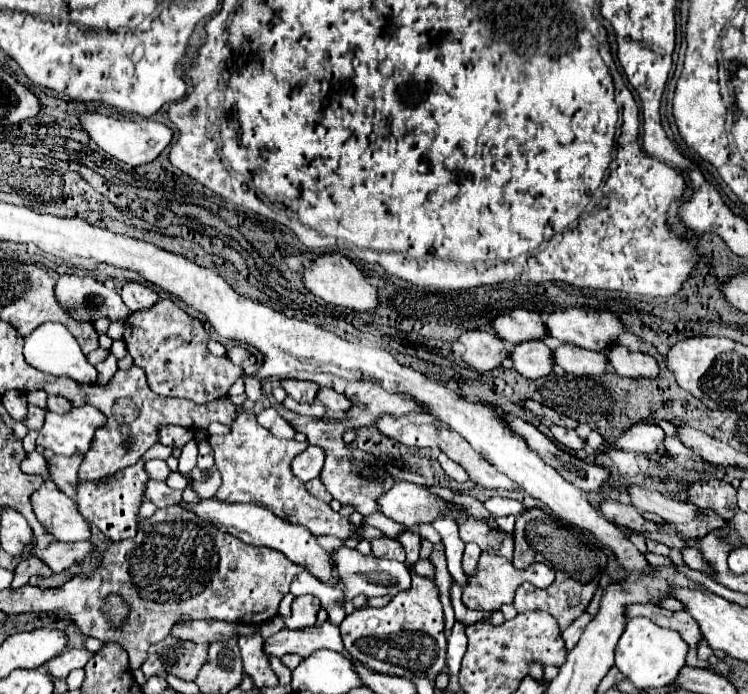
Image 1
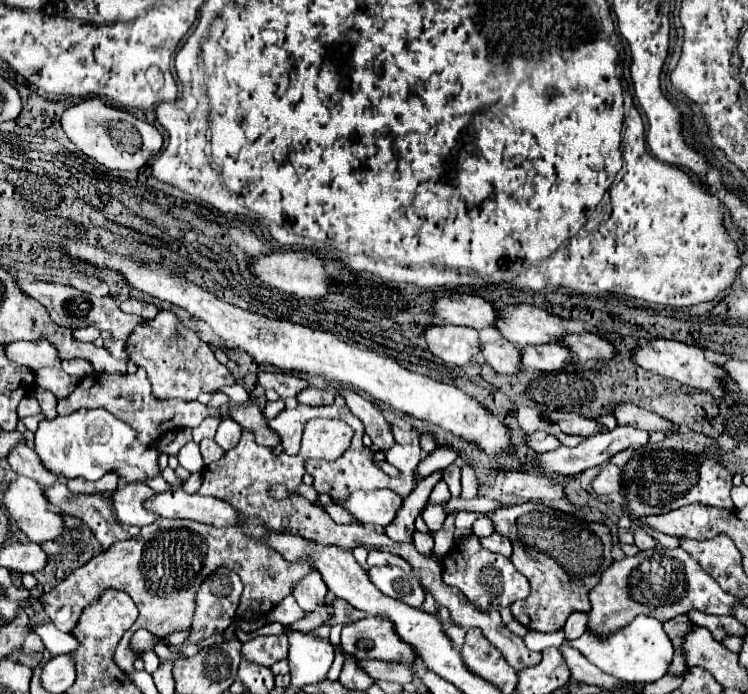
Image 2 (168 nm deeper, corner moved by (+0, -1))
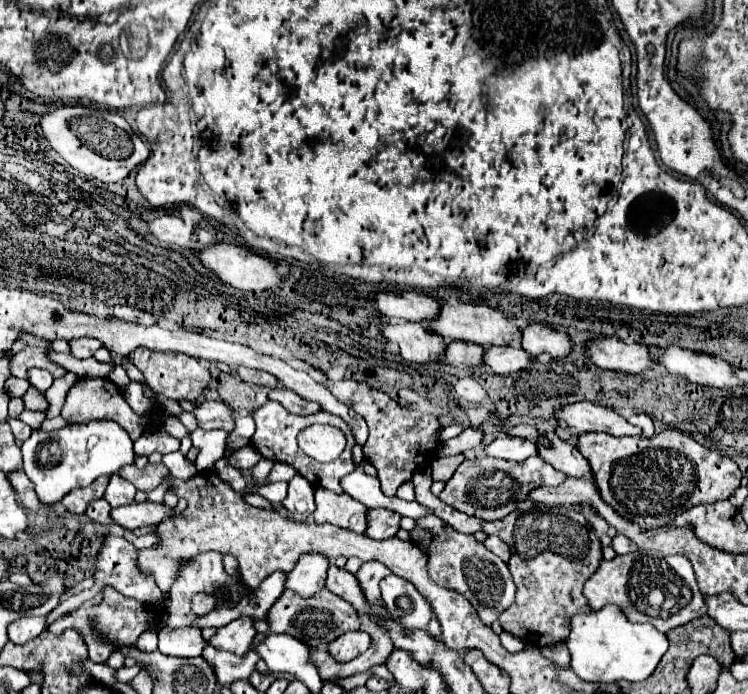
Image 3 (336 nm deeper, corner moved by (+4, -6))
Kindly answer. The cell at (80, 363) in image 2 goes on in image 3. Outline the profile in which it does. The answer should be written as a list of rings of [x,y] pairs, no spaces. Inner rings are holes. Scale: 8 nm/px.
[[[34,369],[34,371],[28,371],[28,381],[30,381],[30,385],[34,385],[38,391],[44,393],[44,391],[52,385],[54,377],[52,377],[48,371],[38,371],[38,369]]]

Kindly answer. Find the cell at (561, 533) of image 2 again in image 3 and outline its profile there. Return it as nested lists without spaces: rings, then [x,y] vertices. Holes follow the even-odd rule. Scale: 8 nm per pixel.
[[[422,467],[412,477],[416,487],[416,501],[420,505],[430,507],[434,515],[438,515],[444,523],[460,533],[472,535],[476,531],[484,531],[488,535],[498,535],[510,547],[512,557],[508,561],[508,569],[518,587],[518,593],[516,601],[500,615],[502,629],[534,647],[548,647],[564,641],[570,633],[570,619],[580,613],[590,613],[590,607],[582,595],[582,585],[588,577],[592,577],[602,561],[602,545],[590,521],[582,513],[570,511],[566,507],[512,511],[504,519],[496,521],[474,519],[432,495],[430,473],[430,467]]]

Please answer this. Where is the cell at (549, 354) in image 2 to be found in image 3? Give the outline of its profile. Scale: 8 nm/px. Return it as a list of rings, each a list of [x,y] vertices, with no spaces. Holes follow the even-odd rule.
[[[490,347],[486,349],[484,363],[498,375],[508,375],[516,371],[524,371],[534,365],[534,357],[526,353],[522,347]]]

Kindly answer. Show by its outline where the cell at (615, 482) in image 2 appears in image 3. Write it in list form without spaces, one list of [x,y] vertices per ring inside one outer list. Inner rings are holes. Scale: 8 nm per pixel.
[[[548,431],[548,433],[544,433],[548,439],[550,439],[550,443],[552,443],[552,447],[550,449],[544,449],[544,447],[540,447],[538,445],[538,449],[540,449],[540,455],[546,459],[546,461],[550,461],[550,463],[554,463],[554,467],[558,467],[560,471],[564,471],[568,477],[590,477],[592,481],[594,481],[594,471],[592,471],[592,467],[590,467],[590,463],[588,463],[588,459],[578,451],[578,449],[574,449],[574,447],[570,447],[566,441],[562,441],[554,431]]]

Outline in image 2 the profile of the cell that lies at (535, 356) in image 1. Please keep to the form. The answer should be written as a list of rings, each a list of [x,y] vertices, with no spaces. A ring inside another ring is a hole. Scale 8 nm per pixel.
[[[504,338],[496,342],[488,342],[480,346],[480,352],[488,366],[492,366],[498,374],[516,374],[522,370],[522,364],[518,360],[518,348]]]

